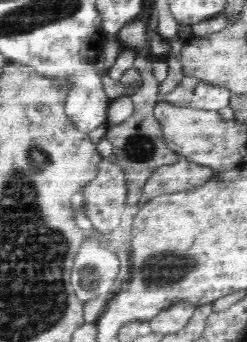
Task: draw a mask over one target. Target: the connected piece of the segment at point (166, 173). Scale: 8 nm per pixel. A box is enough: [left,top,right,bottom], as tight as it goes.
[140,156,215,204]

